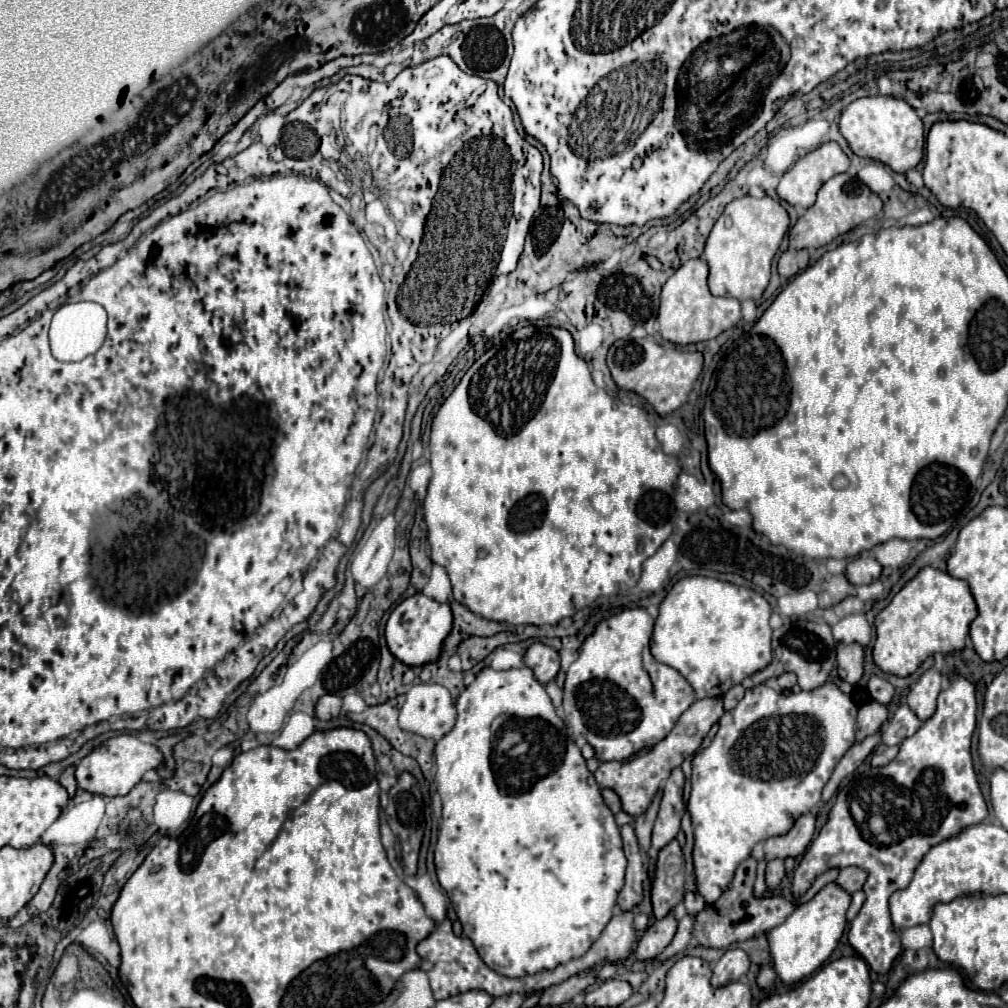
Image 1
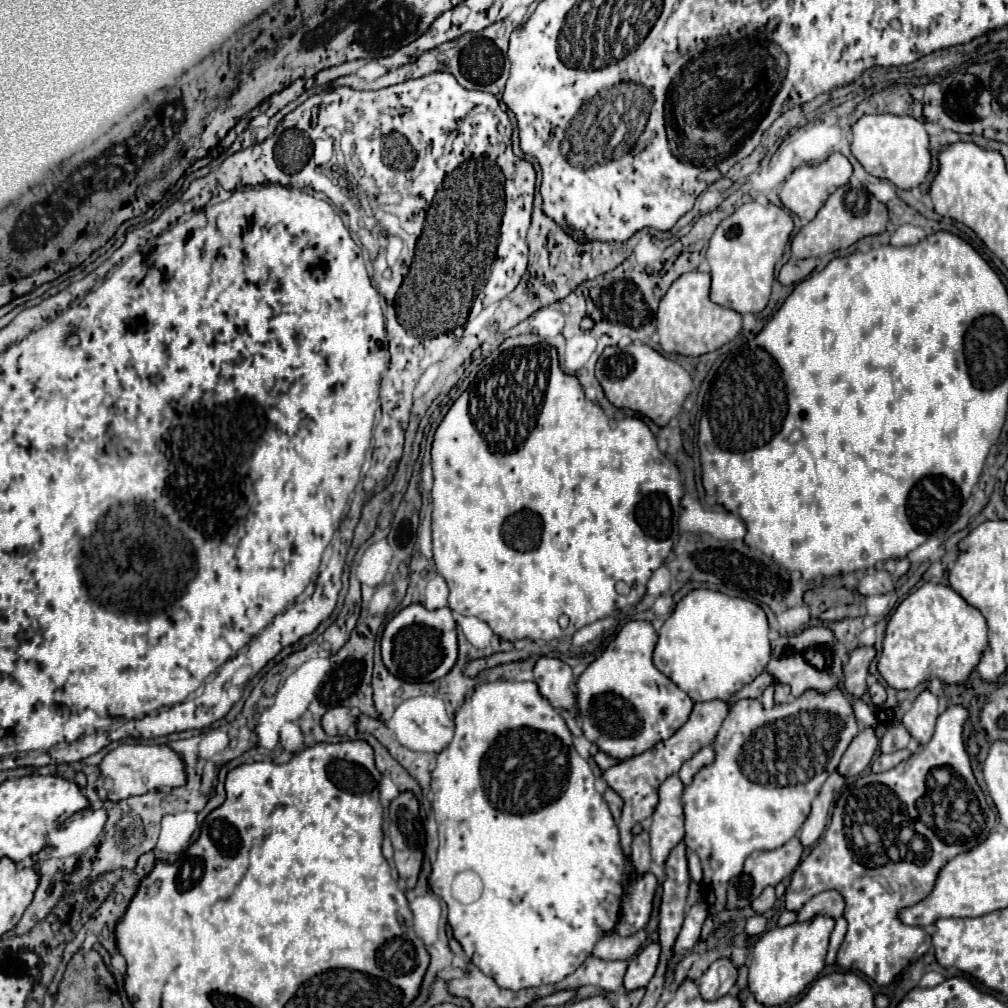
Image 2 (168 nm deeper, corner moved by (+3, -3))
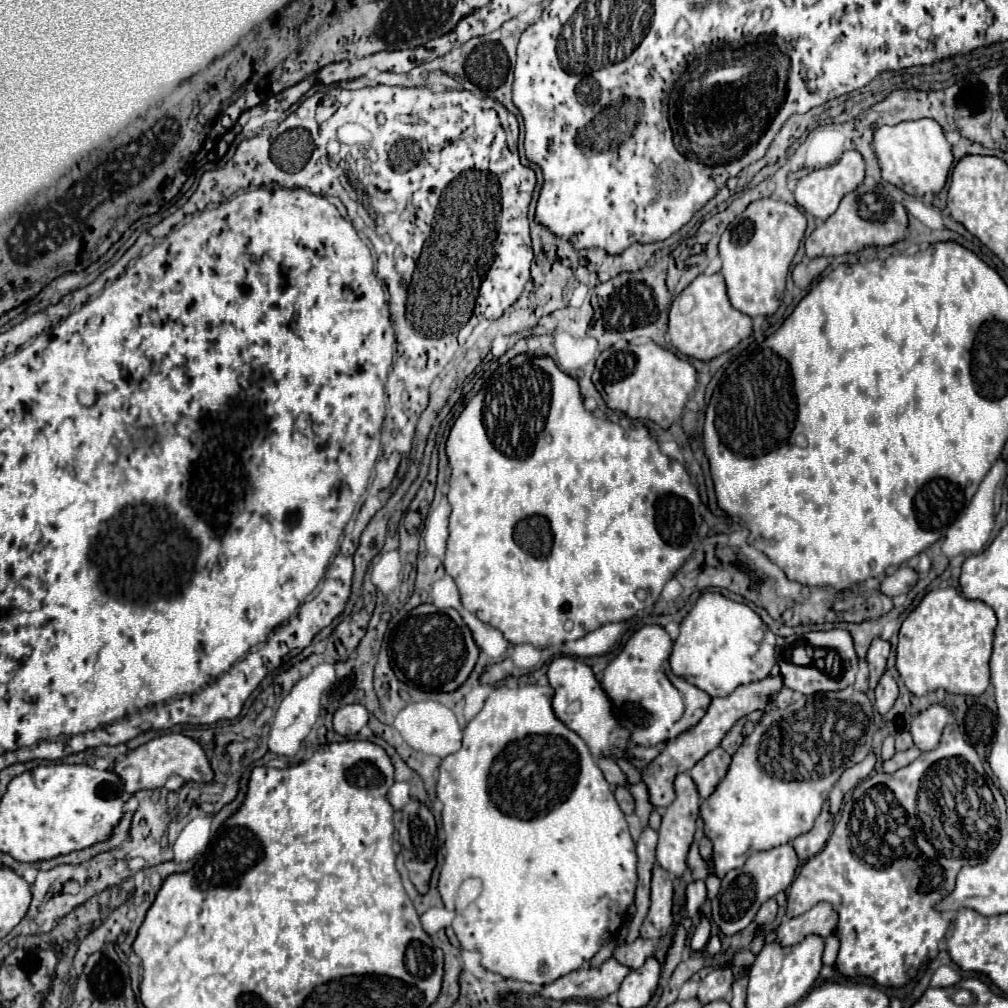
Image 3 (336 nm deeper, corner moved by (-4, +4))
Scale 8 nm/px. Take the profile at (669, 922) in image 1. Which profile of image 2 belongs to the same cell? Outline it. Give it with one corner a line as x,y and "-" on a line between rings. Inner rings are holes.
650,944
650,946
642,948
634,956
634,960
628,962
628,970
624,976
624,988
630,992
644,988
656,972
658,958
660,958
660,944

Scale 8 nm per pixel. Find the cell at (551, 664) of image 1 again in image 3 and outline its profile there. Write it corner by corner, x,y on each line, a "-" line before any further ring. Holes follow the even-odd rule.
561,655
549,663
547,677
549,677
549,685
555,689
555,697
553,697
555,715
569,729
579,733
579,737
583,737
583,741
589,745
589,749
595,757
599,757
599,755
621,757
625,753
629,733
627,733
627,729
621,729
617,725
615,717
611,715
611,703
609,703
607,695
603,693
599,681
595,679
591,667
573,657

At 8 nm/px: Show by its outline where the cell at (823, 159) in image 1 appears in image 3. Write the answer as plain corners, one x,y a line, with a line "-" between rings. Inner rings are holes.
845,151
843,157
835,165
825,167
825,169
815,169
815,171
811,171
809,175
805,175
797,181
797,187
795,187
797,205
803,207
813,217
825,221
831,213
835,213
835,209
837,209
839,201
843,199
843,195
847,195
859,183
863,183
863,177
865,177
865,163
863,163
861,153

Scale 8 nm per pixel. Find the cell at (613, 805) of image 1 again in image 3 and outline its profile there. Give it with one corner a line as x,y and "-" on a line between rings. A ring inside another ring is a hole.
625,787
615,789
615,799
617,799
617,803
619,803
619,807
625,815
631,815
635,811
635,801
633,801
631,793

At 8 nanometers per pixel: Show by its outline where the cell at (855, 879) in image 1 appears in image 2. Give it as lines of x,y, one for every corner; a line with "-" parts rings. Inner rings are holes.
826,890
802,906
796,922
808,922
816,916
828,916
828,918
838,920
842,916
842,910
844,910
842,896
836,890

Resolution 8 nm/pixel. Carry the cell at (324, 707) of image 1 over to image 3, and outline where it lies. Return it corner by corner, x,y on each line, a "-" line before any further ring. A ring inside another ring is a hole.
343,705
333,713
333,727
339,735
357,735
361,731
361,727
367,723
369,719
369,711
359,705

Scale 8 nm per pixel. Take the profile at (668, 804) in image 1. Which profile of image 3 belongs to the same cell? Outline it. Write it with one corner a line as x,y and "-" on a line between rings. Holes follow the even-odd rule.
679,773
675,777
675,801
667,807
663,821
661,821
661,829
659,829
659,843
657,843
657,863
665,869
675,873
677,877
683,877
683,873
687,871
687,851
689,845
693,843
693,835
695,835
695,821
697,821
697,813
699,813
699,793
695,789
693,779
689,777
689,773

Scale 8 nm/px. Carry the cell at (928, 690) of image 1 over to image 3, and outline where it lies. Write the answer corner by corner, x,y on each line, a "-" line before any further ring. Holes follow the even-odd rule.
939,703
929,705
911,721
911,735
913,735
915,747
919,747
921,751
935,749
935,745
939,743
941,731
947,723
949,723
949,709

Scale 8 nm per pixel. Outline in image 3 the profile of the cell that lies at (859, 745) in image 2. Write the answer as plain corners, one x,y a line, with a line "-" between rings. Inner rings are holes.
869,753
861,763
857,763
857,765
853,765
853,767
849,767
849,769
843,771
843,775
839,777
839,781
835,783
835,787
833,787
831,795
829,795
831,813
837,813
837,811
839,811
839,805
841,805
841,801
843,801
845,793
851,791
861,779
865,779
865,777
871,773
873,765
875,765
875,755

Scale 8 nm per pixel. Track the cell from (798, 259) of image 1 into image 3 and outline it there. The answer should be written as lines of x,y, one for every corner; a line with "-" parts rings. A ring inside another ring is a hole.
815,257
815,259
809,259
809,261
803,261
803,263
795,265
795,269
793,269
793,273
791,273
793,283
795,283
797,287
801,287
801,289
809,287
809,283
811,283
815,277
819,277
819,275
825,271
827,265
829,265
827,257

